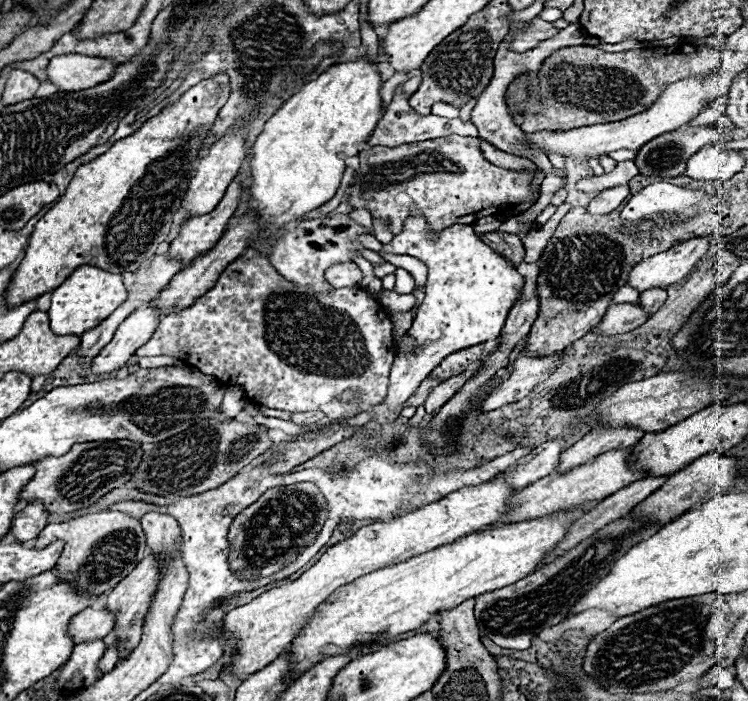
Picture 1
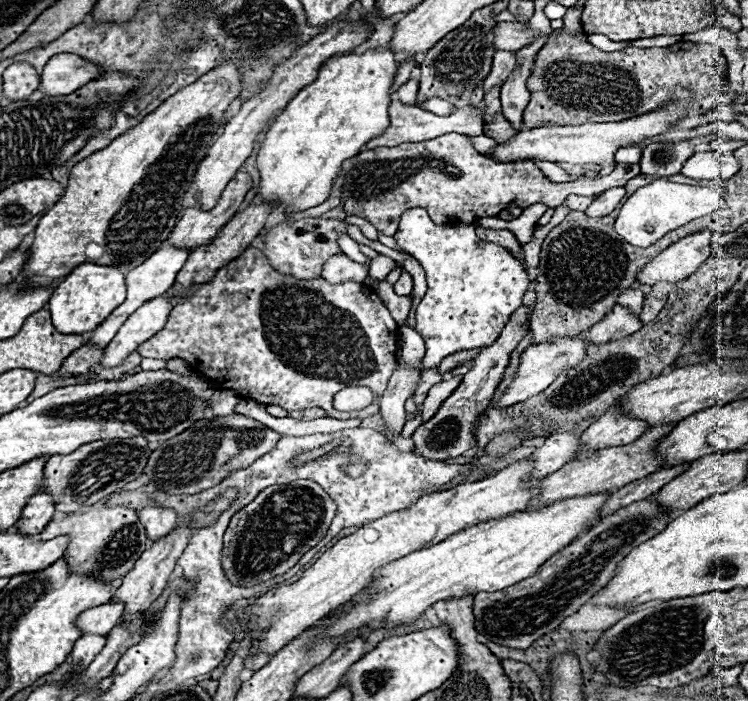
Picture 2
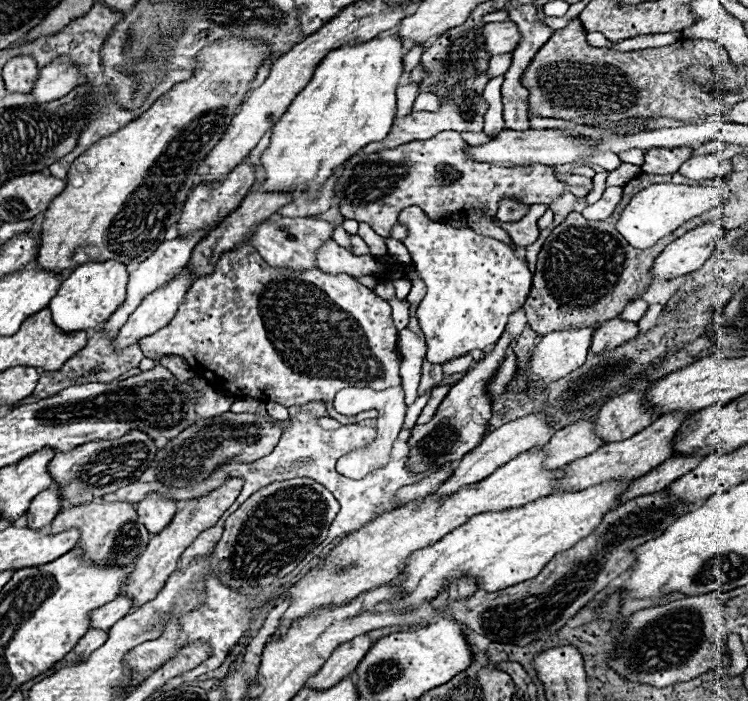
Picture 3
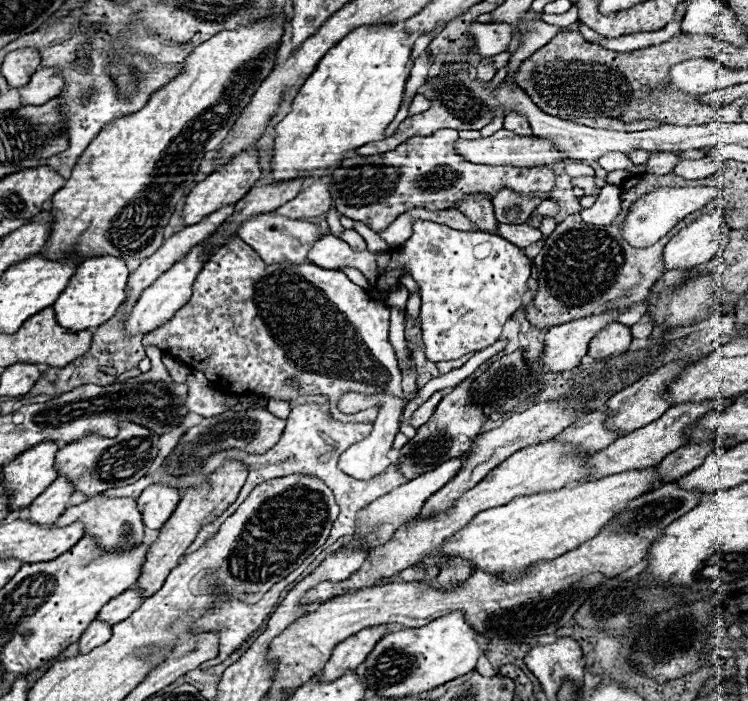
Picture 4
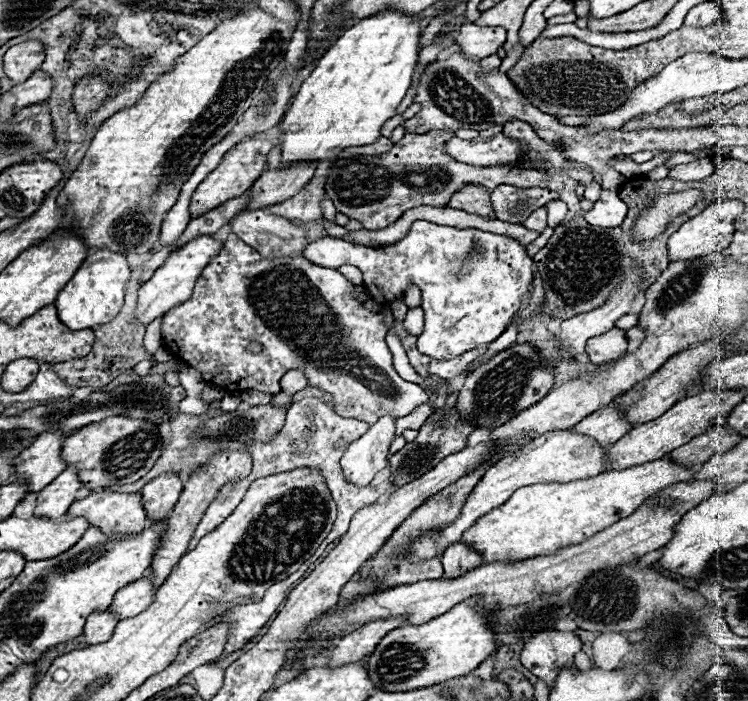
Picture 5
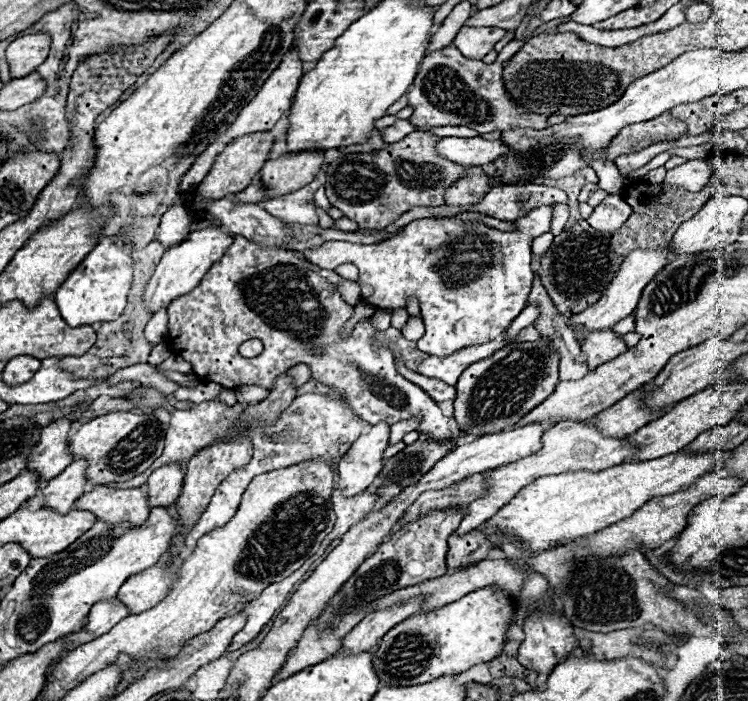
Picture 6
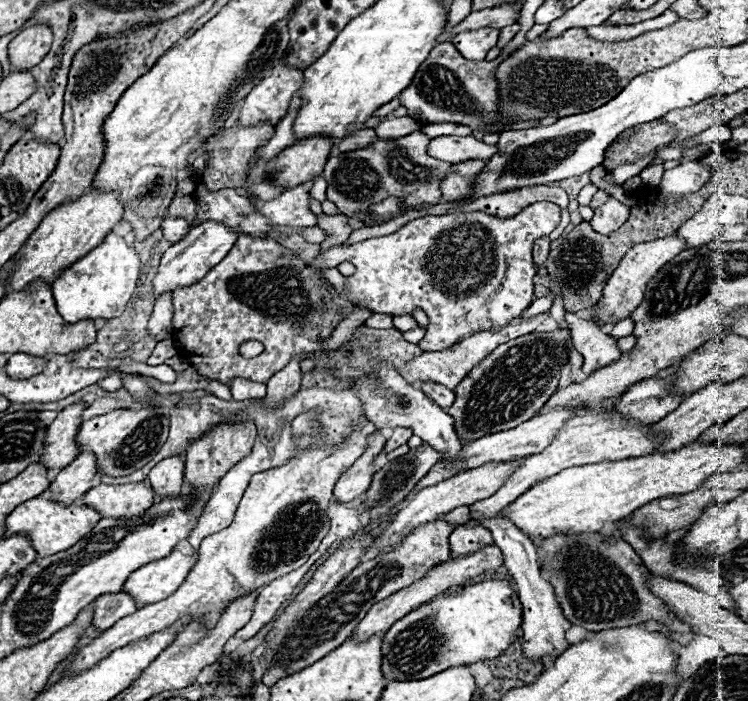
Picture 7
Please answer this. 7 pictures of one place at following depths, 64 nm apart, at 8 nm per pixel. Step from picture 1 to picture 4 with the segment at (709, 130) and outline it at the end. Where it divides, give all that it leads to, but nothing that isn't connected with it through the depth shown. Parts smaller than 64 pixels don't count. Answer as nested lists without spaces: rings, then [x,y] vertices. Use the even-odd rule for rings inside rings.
[[[652,152],[650,160],[646,162],[646,172],[654,176],[664,176],[670,174],[678,162],[680,158],[674,152]]]

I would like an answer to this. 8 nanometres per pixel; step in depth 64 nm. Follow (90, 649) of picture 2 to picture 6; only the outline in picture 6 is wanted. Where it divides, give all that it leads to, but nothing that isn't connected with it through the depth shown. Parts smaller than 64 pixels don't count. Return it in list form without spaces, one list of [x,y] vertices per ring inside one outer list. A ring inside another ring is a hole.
[[[116,596],[102,600],[102,602],[96,602],[88,614],[86,630],[90,634],[94,634],[94,638],[98,638],[98,636],[106,634],[112,626],[116,626],[128,614],[130,614],[128,606],[124,606],[124,602],[118,600]]]

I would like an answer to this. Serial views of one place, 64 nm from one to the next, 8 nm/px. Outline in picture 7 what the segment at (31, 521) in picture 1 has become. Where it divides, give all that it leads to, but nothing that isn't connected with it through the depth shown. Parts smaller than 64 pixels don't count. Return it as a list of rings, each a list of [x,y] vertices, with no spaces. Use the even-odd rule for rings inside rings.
[[[82,452],[74,462],[70,462],[54,476],[48,488],[48,492],[52,494],[50,498],[60,500],[62,504],[72,504],[90,488],[94,474],[96,474],[96,454]]]

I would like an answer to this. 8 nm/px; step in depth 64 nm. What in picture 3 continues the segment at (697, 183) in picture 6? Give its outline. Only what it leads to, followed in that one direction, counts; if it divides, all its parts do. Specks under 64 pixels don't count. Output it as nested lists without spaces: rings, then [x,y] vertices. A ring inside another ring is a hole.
[[[706,154],[706,156],[692,156],[686,160],[678,174],[690,178],[690,180],[704,180],[704,178],[716,178],[716,176],[726,176],[732,170],[730,160],[718,160],[716,154]]]

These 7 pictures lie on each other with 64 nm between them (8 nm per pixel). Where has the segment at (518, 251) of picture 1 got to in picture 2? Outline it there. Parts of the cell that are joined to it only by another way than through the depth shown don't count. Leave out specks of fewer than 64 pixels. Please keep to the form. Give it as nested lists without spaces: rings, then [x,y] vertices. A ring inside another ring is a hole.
[[[476,226],[476,234],[482,240],[492,240],[492,242],[508,248],[512,254],[516,254],[520,250],[520,244],[516,242],[516,238],[508,230],[488,230],[488,228],[482,228],[482,226]]]

